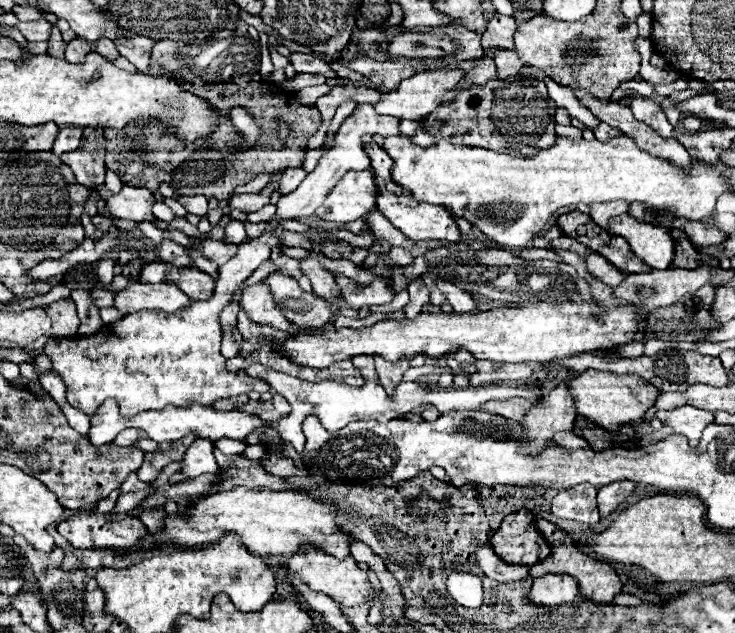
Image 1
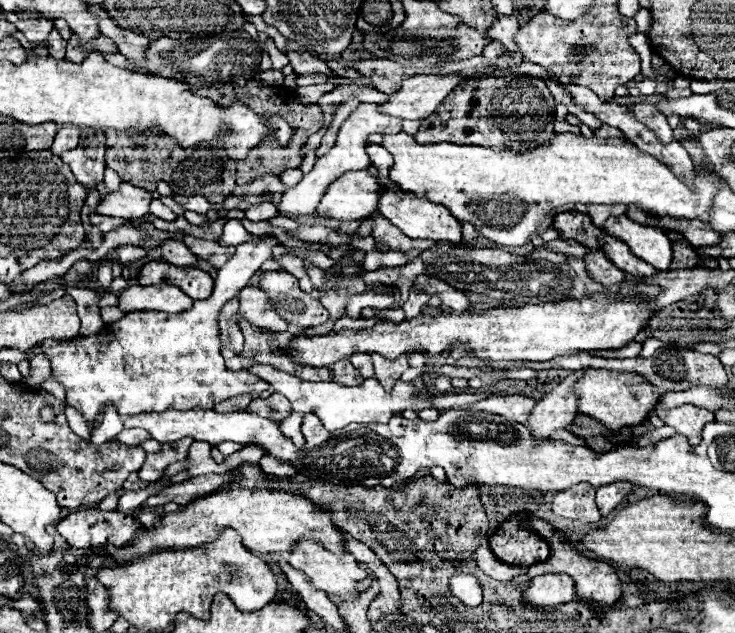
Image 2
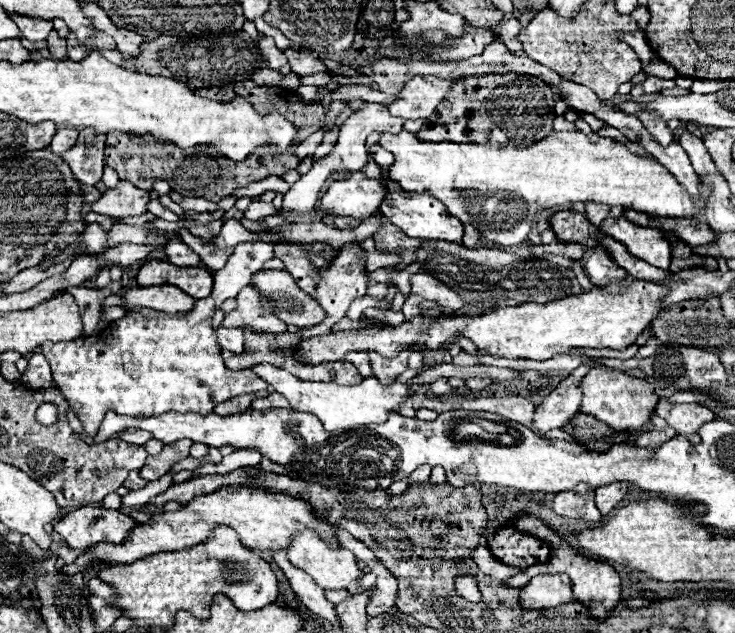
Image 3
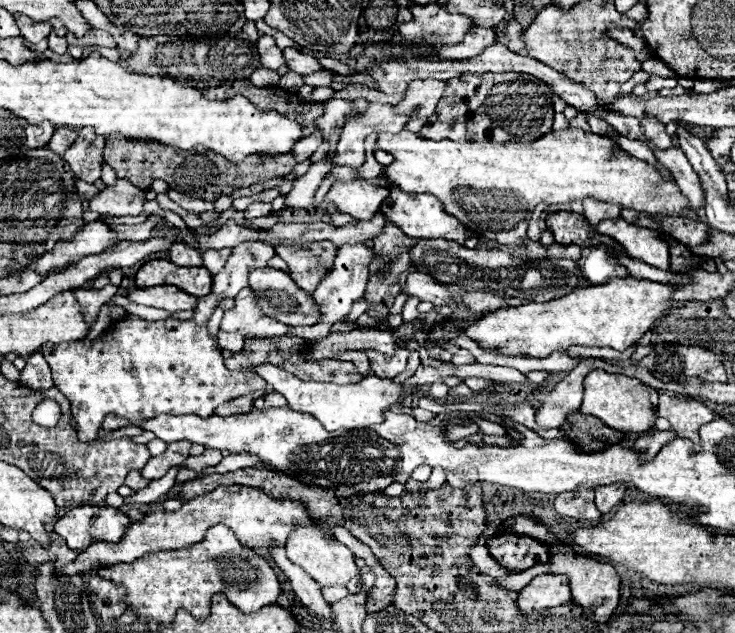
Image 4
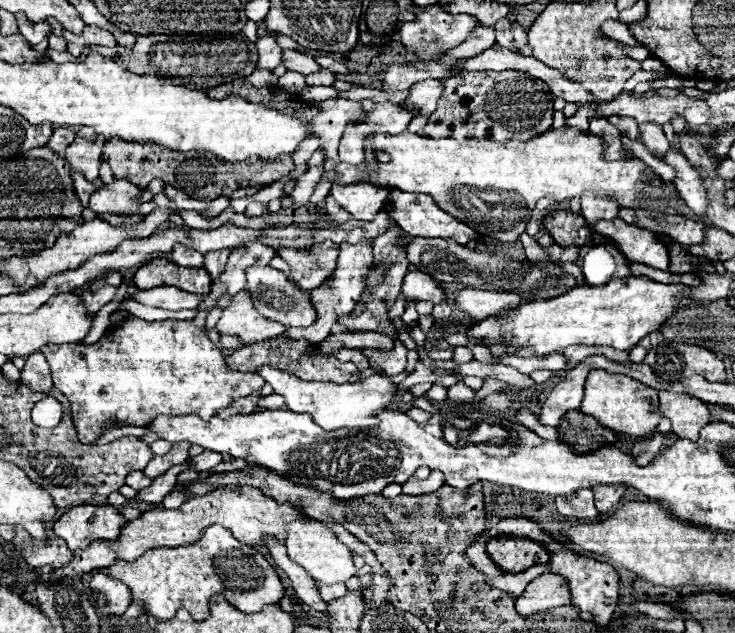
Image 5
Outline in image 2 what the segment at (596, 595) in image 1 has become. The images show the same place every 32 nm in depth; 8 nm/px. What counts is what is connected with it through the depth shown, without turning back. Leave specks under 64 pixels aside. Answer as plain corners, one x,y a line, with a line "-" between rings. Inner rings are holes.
546,538
546,540
548,540
548,544
550,544
550,556
548,556
548,560
542,562
542,564
530,566
530,568
528,568
528,574
514,578
514,582
526,582
535,576
547,573
564,573
574,578
574,582
576,582
576,594
578,594
584,602
590,602
594,608
606,608
606,606
614,606
614,604
616,604
616,600
618,600
618,596
622,594
622,590
620,590
618,574
616,574
616,570
614,570
610,564
598,562
598,560
590,560
590,558
578,554
576,548
570,546
570,544
564,544
564,542
558,542
558,540
552,542
550,538

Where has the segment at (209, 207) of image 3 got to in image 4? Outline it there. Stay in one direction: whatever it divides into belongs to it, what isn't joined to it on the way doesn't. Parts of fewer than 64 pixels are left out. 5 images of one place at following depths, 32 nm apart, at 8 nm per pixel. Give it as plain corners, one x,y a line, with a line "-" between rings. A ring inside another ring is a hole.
168,190
168,196
170,200
174,200
176,204
180,204
184,210
192,210
192,212
212,212
214,210
214,204
208,202
208,200
196,200
196,198
188,198
176,190

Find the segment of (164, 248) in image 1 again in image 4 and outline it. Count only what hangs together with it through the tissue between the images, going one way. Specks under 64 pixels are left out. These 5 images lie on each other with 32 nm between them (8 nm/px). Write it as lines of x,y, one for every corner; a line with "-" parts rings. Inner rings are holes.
174,242
168,248
168,260
176,266
202,266
202,258
196,250
192,250
190,246
186,246
184,242

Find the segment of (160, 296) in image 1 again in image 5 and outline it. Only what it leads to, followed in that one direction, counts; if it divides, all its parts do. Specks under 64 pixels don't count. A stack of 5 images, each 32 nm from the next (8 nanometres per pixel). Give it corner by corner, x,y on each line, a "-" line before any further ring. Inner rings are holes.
158,286
156,290
136,290
134,294
130,294
130,298
146,306
156,306
176,312
176,310
196,308
204,296
184,294
184,290
176,290
174,286

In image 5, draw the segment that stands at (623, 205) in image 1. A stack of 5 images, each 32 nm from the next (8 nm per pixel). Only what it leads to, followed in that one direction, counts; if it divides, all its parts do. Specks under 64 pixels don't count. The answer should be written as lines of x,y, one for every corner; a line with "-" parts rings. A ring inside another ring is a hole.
584,194
582,198
582,216
586,218
588,224
596,224
596,220
604,220
604,218
616,218
620,206
616,202
604,200
604,198
596,198
594,194

